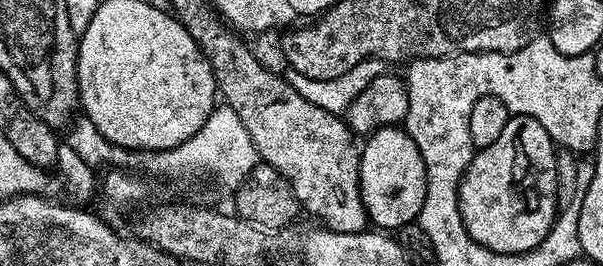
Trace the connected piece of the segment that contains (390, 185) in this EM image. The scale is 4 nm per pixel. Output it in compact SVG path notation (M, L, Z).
M381 126L373 134L365 139L366 147L363 145L358 160L358 183L362 193L362 203L366 209L367 219L379 231L394 232L399 226L415 221L422 207L424 192L426 191L426 165L420 156L420 148L407 134L405 129L398 126Z

